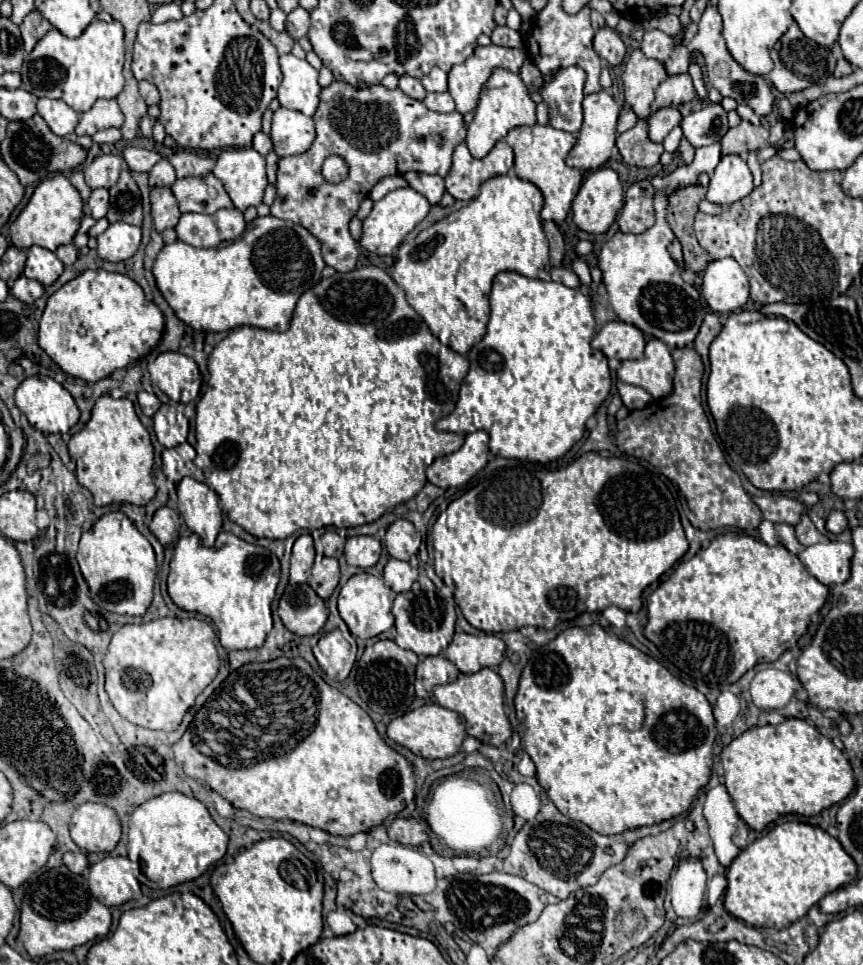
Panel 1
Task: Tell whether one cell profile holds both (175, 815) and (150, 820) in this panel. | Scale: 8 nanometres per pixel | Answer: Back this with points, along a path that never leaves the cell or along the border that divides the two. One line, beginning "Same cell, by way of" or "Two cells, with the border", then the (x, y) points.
Same cell, by way of (163, 819)

